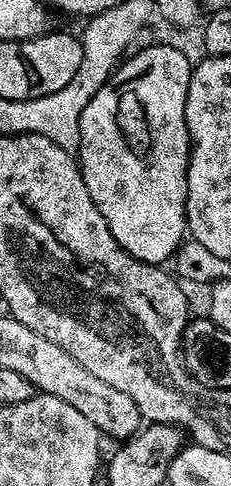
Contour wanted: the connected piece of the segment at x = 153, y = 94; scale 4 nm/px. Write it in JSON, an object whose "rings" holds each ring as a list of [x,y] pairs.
{"rings":[[[151,47],[145,52],[132,56],[128,61],[122,62],[117,70],[113,72],[109,83],[99,89],[97,96],[87,105],[81,122],[81,146],[79,148],[79,166],[81,169],[81,182],[87,185],[87,193],[91,201],[103,213],[115,241],[131,257],[135,257],[141,263],[152,263],[154,265],[165,265],[176,256],[187,239],[187,224],[185,222],[185,206],[187,205],[187,193],[189,192],[189,157],[191,144],[189,142],[189,126],[187,125],[187,97],[189,86],[193,80],[194,68],[187,61],[186,57],[177,49],[167,47]]]}

